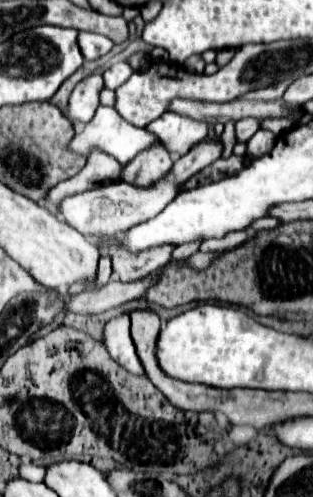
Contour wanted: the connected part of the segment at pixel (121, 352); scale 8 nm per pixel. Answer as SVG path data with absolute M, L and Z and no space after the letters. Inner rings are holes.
M119 315L115 319L111 319L107 325L105 325L105 347L109 347L109 355L125 369L129 371L131 375L145 375L145 369L135 353L135 345L133 345L133 339L129 335L129 315Z

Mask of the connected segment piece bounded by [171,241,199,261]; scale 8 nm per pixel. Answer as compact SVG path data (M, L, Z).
M199 241L193 243L193 245L185 245L185 247L179 245L179 247L173 249L171 259L175 259L175 261L185 261L185 259L189 259L193 253L197 253L197 249L199 249Z

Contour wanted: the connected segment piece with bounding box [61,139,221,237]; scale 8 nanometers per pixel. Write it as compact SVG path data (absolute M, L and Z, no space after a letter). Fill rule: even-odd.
M205 139L199 145L195 145L187 155L179 157L177 163L173 165L173 169L157 183L153 183L149 187L139 187L133 183L117 181L113 185L89 189L85 193L67 197L61 203L61 215L71 227L79 229L79 233L83 233L85 237L91 237L93 233L109 233L109 235L121 233L121 229L129 229L129 225L137 225L141 221L147 221L147 217L155 217L157 213L161 213L161 209L165 209L173 201L173 197L179 193L179 189L185 185L185 181L189 181L197 171L211 165L219 157L221 157L221 141L213 143L213 141Z

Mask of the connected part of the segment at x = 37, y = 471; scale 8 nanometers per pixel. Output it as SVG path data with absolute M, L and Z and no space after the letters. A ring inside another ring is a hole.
M31 461L21 463L19 473L21 473L21 477L23 477L23 479L27 479L27 481L43 481L43 479L45 479L45 469L43 469L43 467L33 465Z

